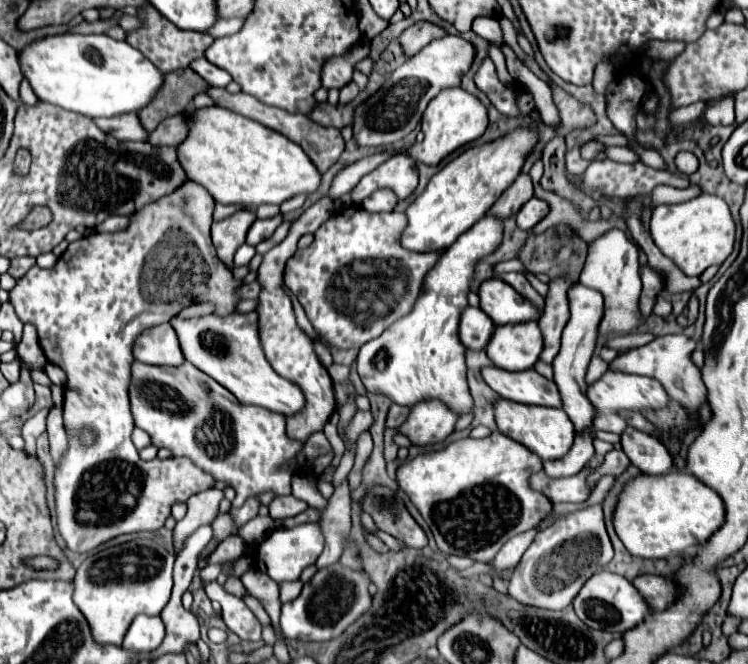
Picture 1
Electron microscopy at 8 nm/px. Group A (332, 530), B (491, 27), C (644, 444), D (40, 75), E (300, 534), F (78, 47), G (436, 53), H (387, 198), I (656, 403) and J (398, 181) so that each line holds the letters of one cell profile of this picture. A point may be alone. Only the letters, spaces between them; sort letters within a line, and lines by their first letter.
A
B
C
D F
E
G
H
I
J

